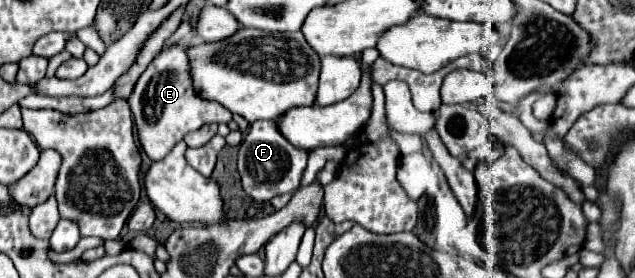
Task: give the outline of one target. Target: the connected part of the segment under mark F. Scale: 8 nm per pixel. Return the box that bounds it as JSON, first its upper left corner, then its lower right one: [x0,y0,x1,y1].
[237,120,308,202]

